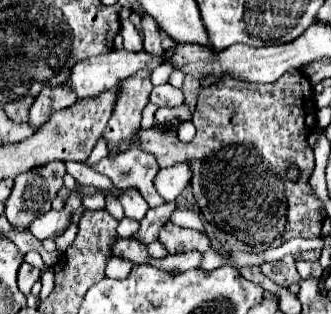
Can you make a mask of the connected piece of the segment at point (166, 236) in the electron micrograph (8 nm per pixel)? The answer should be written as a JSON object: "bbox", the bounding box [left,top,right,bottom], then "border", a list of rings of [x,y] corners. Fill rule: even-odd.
{"bbox":[158,222,230,260],"border":[[[166,222],[162,226],[162,232],[160,232],[158,240],[166,246],[168,254],[198,250],[198,252],[216,252],[222,260],[230,260],[230,252],[212,248],[210,238],[208,238],[206,232],[192,230],[192,228],[180,228],[180,226],[174,226],[172,222]]]}

